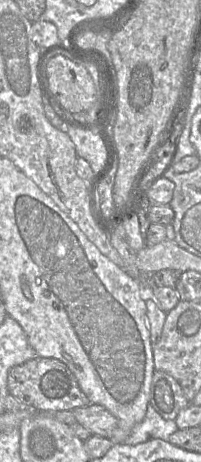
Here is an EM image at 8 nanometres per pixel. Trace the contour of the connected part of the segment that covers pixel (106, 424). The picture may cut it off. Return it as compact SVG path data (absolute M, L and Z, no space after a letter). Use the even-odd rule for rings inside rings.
M90 404L72 411L76 421L88 429L92 435L109 439L117 427L116 417L101 405Z

